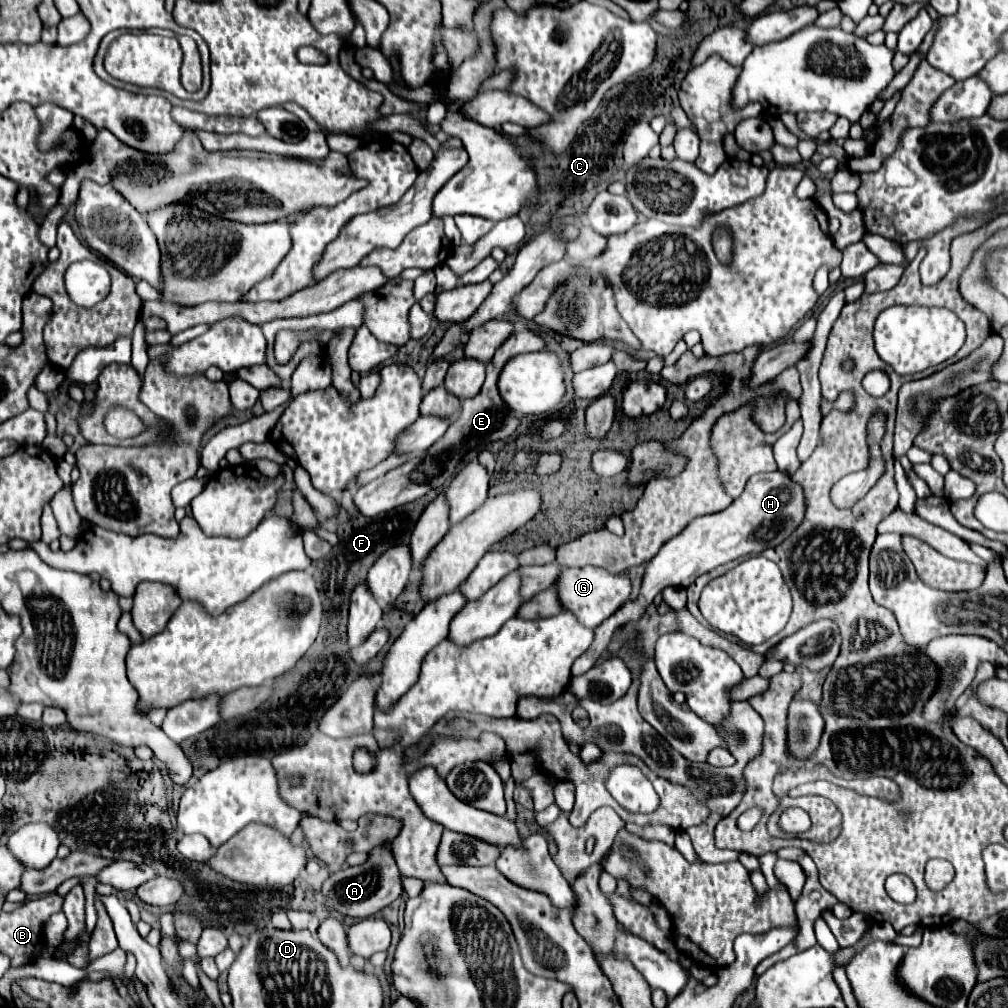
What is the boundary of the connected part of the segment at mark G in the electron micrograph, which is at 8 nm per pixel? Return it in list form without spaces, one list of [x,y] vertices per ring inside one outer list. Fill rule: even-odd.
[[[567,567],[563,569],[557,589],[561,593],[561,603],[571,611],[585,627],[597,627],[607,617],[611,617],[631,595],[631,579],[623,573],[609,573],[601,567]]]

